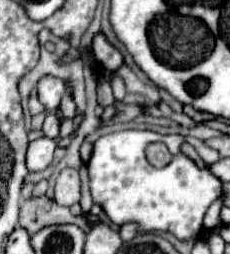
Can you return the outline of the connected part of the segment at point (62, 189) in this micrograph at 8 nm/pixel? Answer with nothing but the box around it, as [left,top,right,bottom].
[53,169,81,207]

